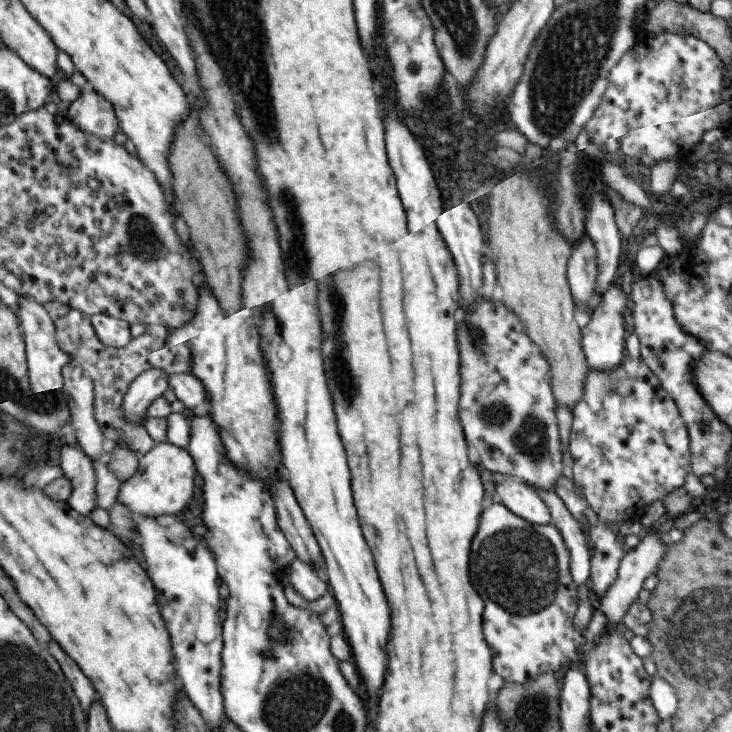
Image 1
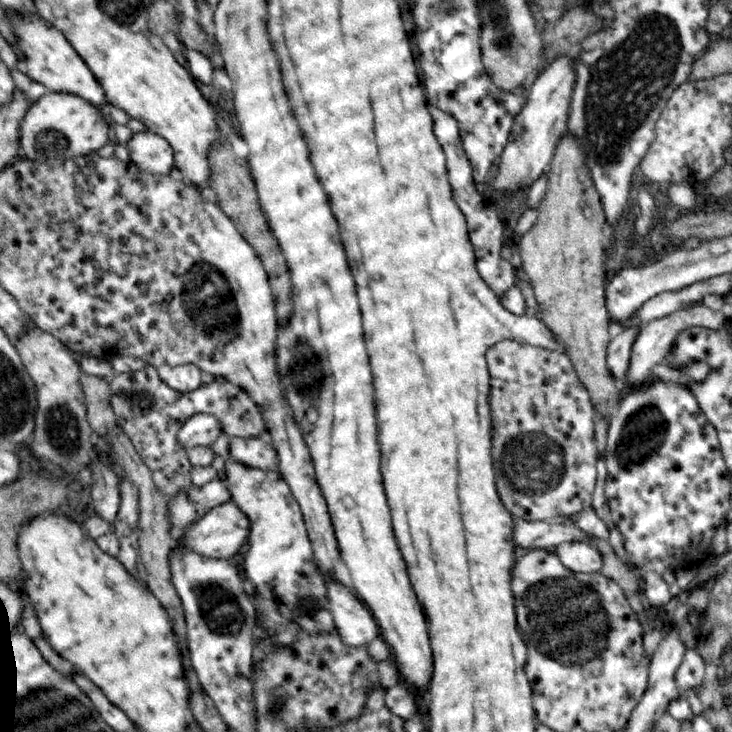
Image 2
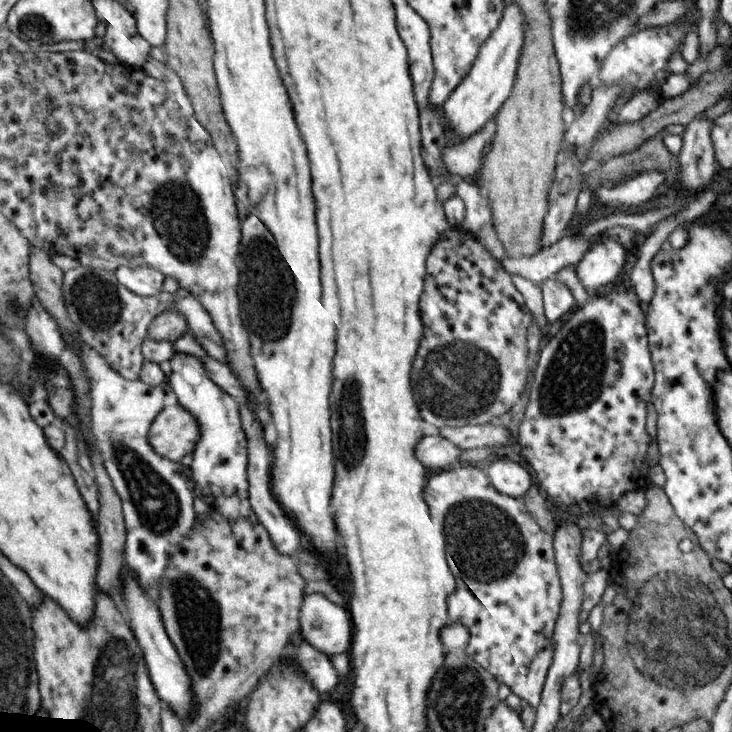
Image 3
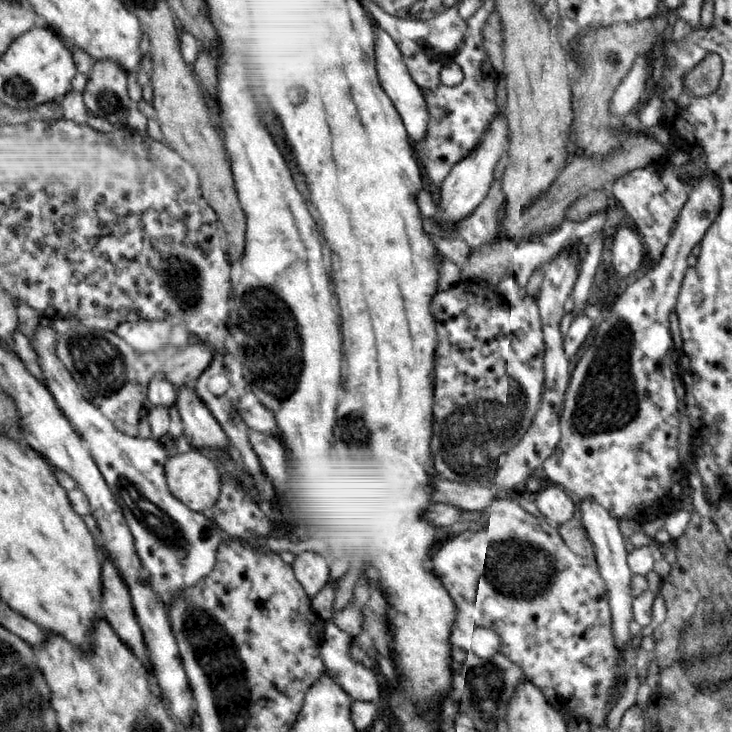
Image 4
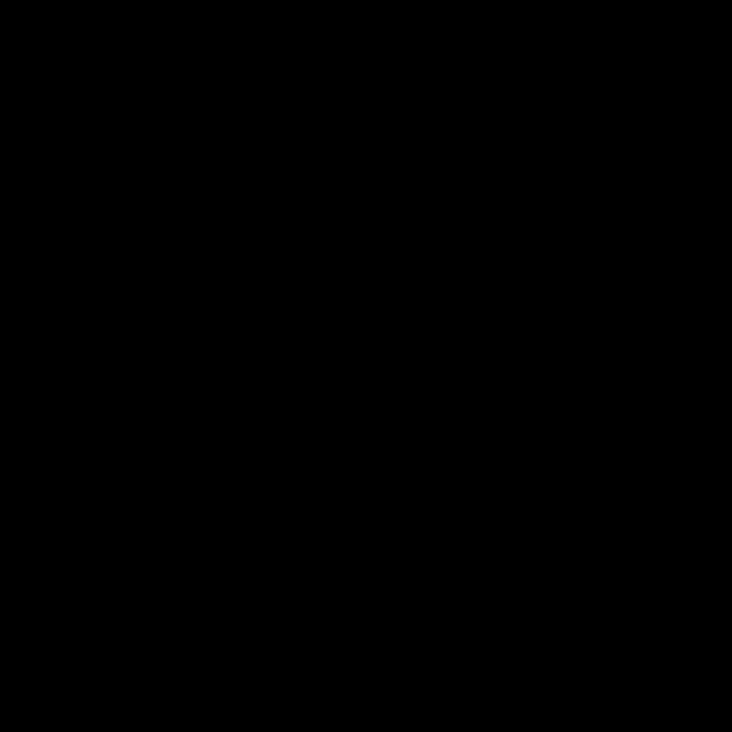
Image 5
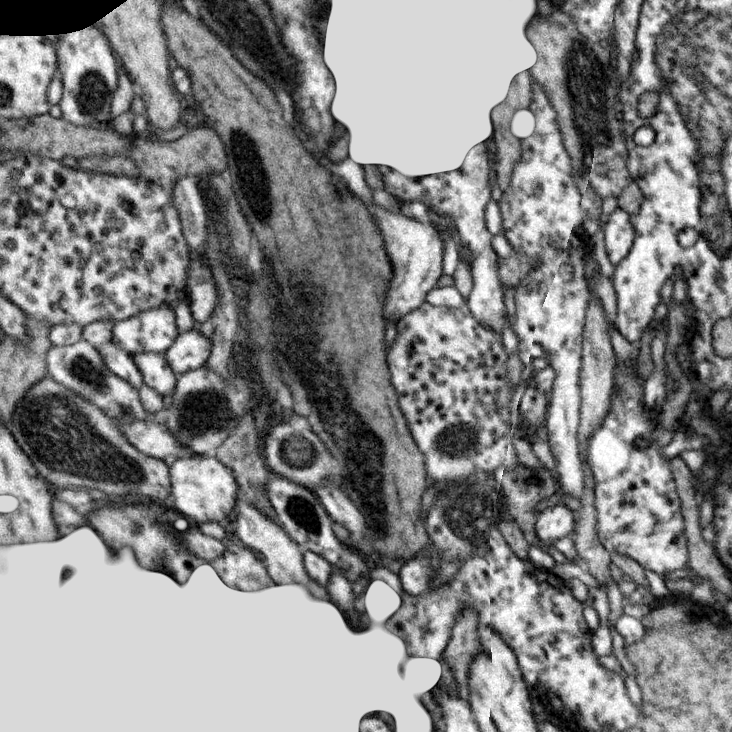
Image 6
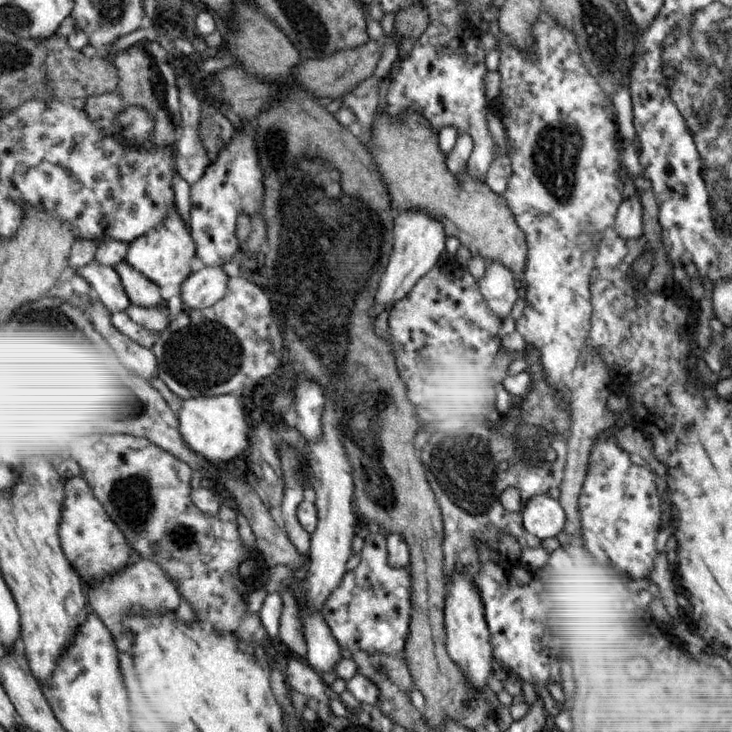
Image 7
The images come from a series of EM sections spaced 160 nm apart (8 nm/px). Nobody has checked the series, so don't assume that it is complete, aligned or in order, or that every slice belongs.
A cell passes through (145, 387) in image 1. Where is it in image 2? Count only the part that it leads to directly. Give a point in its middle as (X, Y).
(202, 430)

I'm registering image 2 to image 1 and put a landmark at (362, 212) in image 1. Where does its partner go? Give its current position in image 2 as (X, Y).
(418, 251)

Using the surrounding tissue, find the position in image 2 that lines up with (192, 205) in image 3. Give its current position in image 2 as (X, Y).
(229, 295)

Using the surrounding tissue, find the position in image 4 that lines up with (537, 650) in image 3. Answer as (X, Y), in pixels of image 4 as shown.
(582, 671)

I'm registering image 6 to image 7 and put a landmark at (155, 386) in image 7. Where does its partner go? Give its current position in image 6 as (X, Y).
(163, 447)

